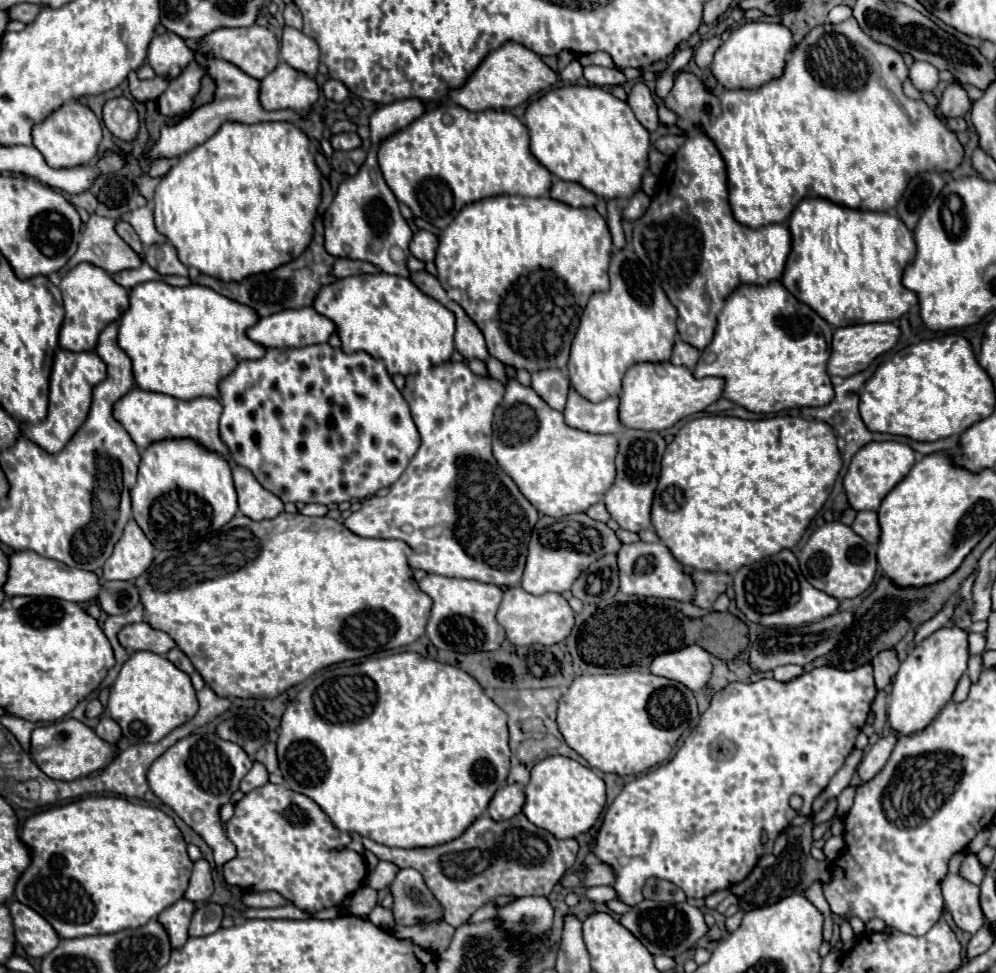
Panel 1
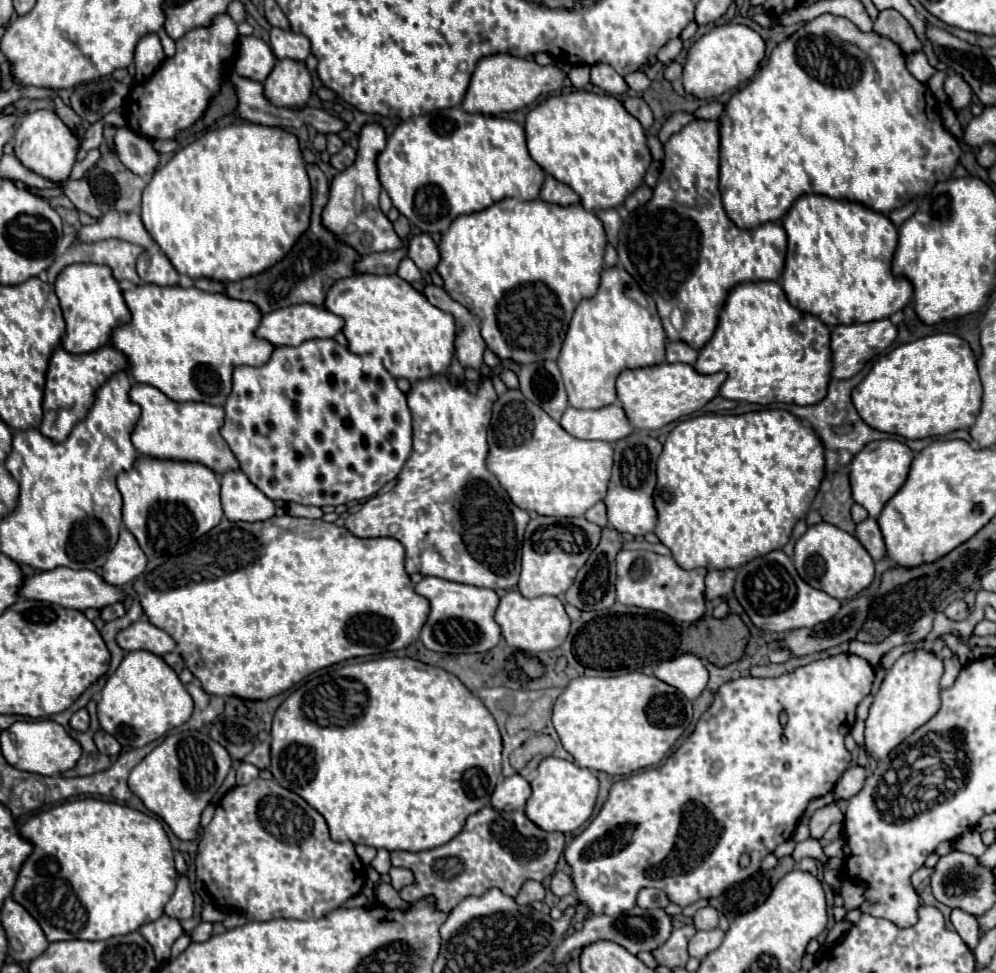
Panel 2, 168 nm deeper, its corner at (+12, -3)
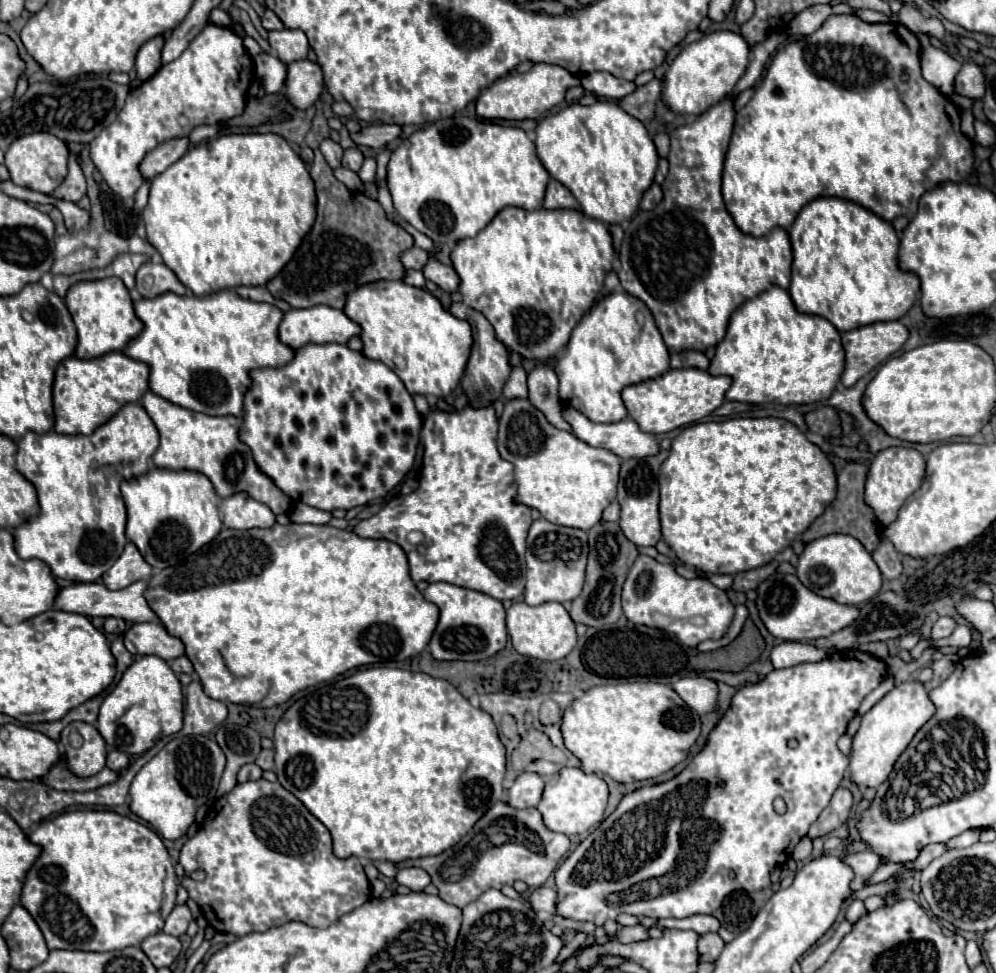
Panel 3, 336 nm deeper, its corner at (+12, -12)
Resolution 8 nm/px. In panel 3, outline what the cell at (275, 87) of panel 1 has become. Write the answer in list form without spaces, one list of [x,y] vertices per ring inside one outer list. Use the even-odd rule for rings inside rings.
[[[298,60],[288,66],[286,78],[286,96],[296,108],[312,106],[324,88],[322,68],[318,62],[312,60]]]

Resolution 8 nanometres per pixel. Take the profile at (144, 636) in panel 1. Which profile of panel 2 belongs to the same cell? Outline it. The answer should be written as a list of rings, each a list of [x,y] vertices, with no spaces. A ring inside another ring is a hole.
[[[136,621],[130,627],[122,629],[116,635],[116,643],[124,651],[142,649],[142,651],[150,651],[160,657],[176,649],[176,643],[172,641],[172,637],[168,637],[162,629],[150,625],[148,621]]]

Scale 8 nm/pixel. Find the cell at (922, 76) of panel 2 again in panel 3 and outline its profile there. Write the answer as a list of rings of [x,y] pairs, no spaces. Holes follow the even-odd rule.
[[[928,46],[922,50],[920,62],[922,62],[922,76],[930,84],[942,90],[942,94],[952,96],[955,104],[961,109],[970,110],[972,108],[974,100],[960,96],[954,91],[954,78],[962,66],[954,56],[950,56],[946,50]]]

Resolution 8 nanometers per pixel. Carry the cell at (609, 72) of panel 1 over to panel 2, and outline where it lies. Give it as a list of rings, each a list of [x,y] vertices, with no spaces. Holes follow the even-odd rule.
[[[606,63],[592,65],[592,83],[612,95],[622,95],[628,91],[628,85],[624,83],[624,79]]]

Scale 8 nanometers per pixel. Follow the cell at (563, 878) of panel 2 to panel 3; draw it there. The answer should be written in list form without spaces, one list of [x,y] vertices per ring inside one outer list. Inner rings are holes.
[[[540,886],[536,890],[530,892],[528,896],[528,902],[530,902],[530,908],[534,912],[540,912],[540,910],[546,910],[546,912],[554,912],[556,910],[556,892],[552,888],[546,888],[546,886]]]

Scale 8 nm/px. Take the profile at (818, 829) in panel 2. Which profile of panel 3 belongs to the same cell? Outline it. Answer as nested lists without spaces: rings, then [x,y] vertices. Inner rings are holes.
[[[804,836],[804,838],[798,842],[796,850],[792,852],[792,858],[794,858],[796,862],[802,862],[802,860],[810,860],[810,858],[812,858],[812,840]]]

